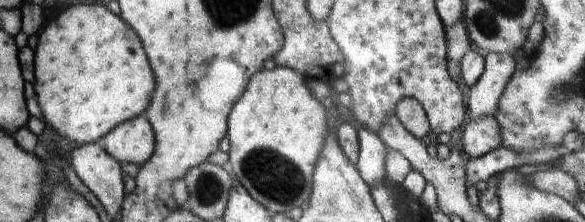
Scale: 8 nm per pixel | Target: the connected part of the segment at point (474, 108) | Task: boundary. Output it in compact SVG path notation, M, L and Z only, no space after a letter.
M487 53L483 73L468 91L473 120L494 115L499 98L517 68L517 57L508 53Z

